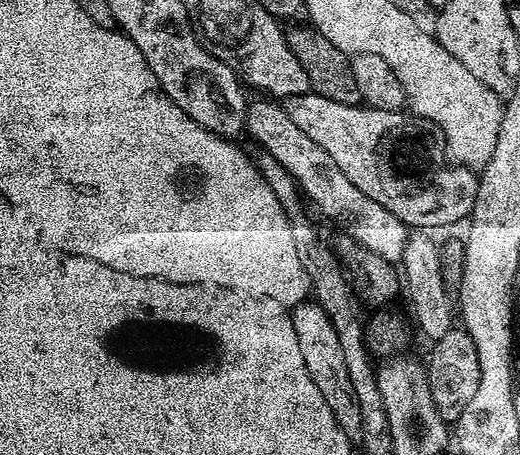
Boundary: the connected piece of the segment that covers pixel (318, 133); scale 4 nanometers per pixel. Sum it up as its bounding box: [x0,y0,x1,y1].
[284,91,479,231]

